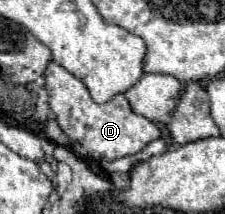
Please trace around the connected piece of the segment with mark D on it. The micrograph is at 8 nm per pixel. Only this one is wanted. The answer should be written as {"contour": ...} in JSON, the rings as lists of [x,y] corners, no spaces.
{"contour":[[[49,63],[45,73],[45,89],[49,93],[49,107],[55,113],[55,119],[59,123],[59,127],[63,129],[63,133],[67,137],[71,137],[73,141],[81,143],[87,153],[95,159],[95,161],[115,161],[119,157],[125,155],[135,155],[139,153],[145,145],[149,145],[151,141],[161,137],[159,127],[141,117],[135,115],[125,99],[125,95],[115,95],[113,99],[109,99],[107,103],[95,103],[85,87],[83,81],[79,81],[77,77],[73,77],[67,69],[63,69],[57,63]]]}

